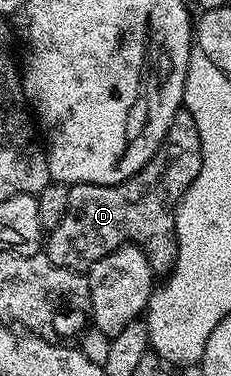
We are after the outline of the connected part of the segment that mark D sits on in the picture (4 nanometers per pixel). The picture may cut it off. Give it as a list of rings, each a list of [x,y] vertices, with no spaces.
[[[180,109],[177,115],[174,116],[173,122],[169,125],[169,131],[161,146],[157,149],[157,154],[146,164],[143,169],[135,176],[131,176],[125,182],[120,182],[114,186],[96,186],[90,182],[79,182],[69,186],[69,207],[67,212],[63,216],[63,220],[59,220],[59,224],[54,230],[48,231],[47,237],[43,242],[43,253],[51,260],[51,264],[56,266],[62,266],[68,270],[80,270],[82,272],[88,271],[96,262],[108,259],[116,252],[120,246],[125,246],[128,242],[134,242],[139,249],[142,250],[144,261],[151,264],[154,275],[165,276],[173,268],[173,261],[177,259],[177,205],[180,204],[182,196],[185,194],[185,189],[195,180],[195,176],[199,176],[199,168],[201,167],[201,161],[203,160],[203,148],[199,144],[199,128],[195,128],[195,116],[191,116],[191,112],[187,109]]]

